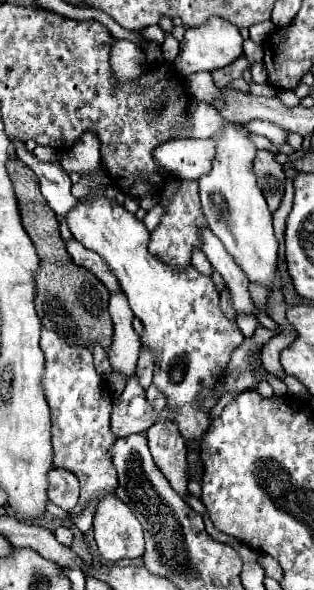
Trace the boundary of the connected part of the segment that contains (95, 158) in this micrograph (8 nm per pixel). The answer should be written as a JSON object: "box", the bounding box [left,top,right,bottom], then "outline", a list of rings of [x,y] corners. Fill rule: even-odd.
{"box":[61,134,101,174],"outline":[[[97,134],[81,136],[67,152],[61,154],[61,166],[67,172],[79,172],[79,174],[87,174],[95,170],[101,164],[99,146],[101,142],[97,142]]]}

